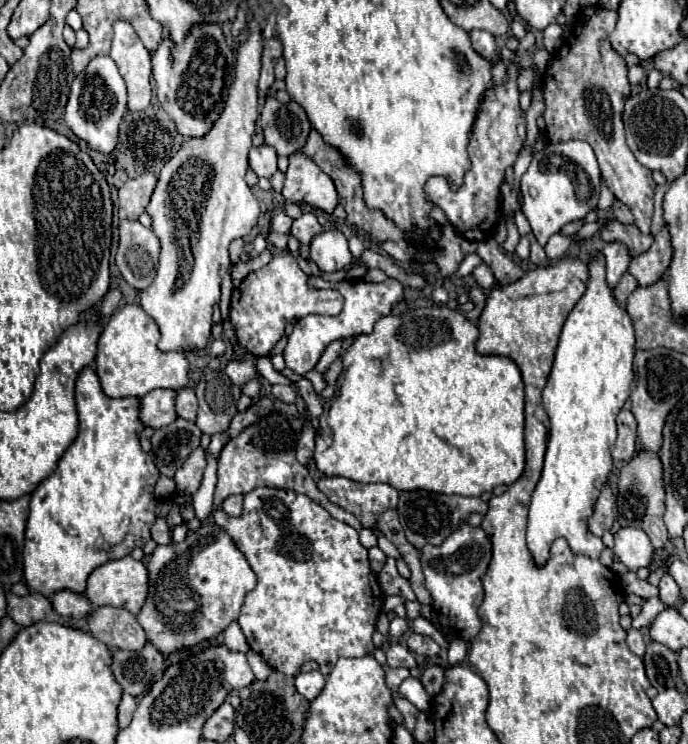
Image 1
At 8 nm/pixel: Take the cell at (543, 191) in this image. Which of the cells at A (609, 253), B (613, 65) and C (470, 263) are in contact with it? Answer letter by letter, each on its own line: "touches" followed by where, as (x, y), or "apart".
A: apart
B: touches (588, 144)
C: apart

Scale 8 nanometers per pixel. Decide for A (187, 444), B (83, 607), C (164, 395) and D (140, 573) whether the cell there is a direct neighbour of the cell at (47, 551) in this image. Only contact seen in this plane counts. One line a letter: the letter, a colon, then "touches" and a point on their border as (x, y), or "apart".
A: touches (154, 463)
B: touches (67, 588)
C: touches (140, 413)
D: touches (99, 566)

